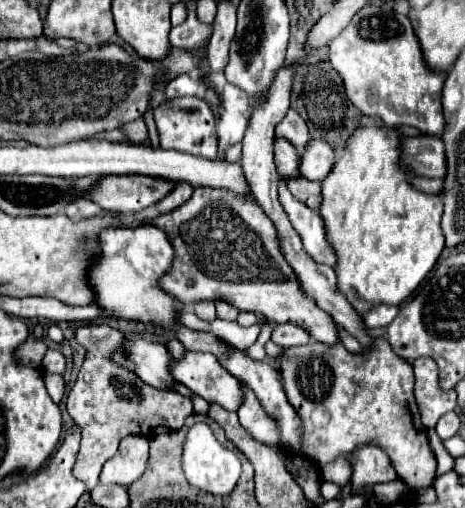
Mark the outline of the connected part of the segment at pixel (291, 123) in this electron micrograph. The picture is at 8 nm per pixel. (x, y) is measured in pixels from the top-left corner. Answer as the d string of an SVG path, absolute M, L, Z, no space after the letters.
M289 110L285 118L277 124L275 134L287 138L297 150L301 150L309 138L309 128L305 126L305 120L297 114L297 110Z

